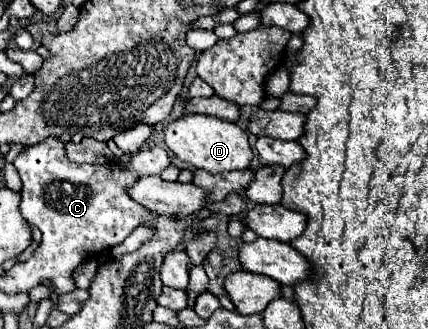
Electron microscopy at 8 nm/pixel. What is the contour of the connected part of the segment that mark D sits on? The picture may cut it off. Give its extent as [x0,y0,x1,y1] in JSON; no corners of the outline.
[164,114,252,174]

